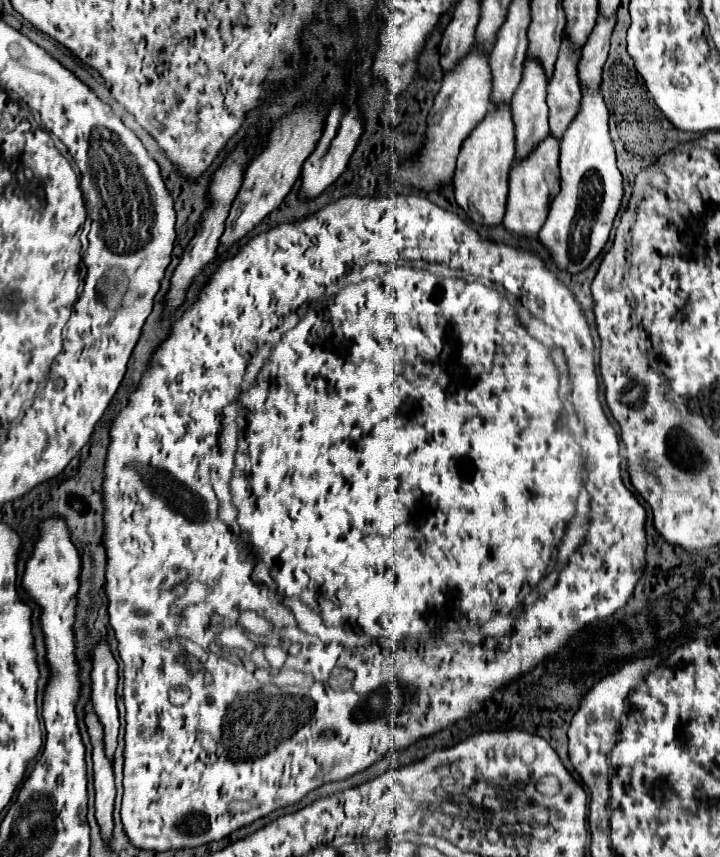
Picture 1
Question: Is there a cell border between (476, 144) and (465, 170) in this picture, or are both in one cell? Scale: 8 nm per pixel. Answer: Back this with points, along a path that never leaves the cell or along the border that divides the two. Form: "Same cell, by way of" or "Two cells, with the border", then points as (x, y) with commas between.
Same cell, by way of (476, 160)

